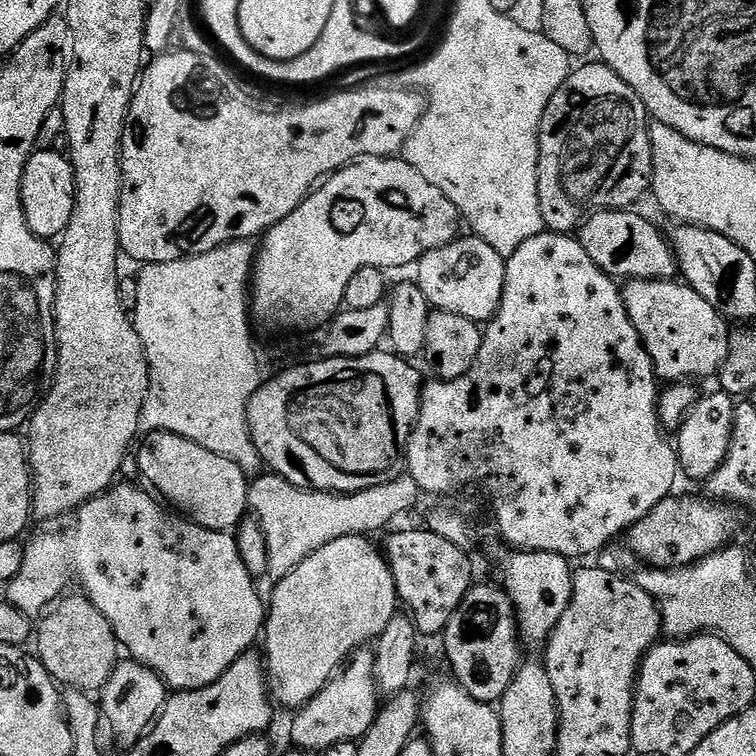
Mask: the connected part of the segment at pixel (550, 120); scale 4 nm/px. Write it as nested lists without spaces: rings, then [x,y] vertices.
[[[603,62],[595,63],[584,64],[581,68],[579,65],[569,72],[558,94],[550,98],[546,114],[542,114],[538,202],[542,206],[545,229],[549,232],[572,234],[594,212],[604,212],[608,208],[631,209],[643,196],[649,195],[652,187],[650,117],[646,106],[613,68]]]

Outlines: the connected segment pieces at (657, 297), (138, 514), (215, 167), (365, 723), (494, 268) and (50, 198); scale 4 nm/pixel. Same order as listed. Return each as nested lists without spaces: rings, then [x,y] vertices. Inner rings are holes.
[[[675,279],[627,281],[622,291],[630,322],[634,322],[634,330],[638,330],[638,338],[643,342],[646,354],[652,360],[652,366],[661,381],[697,382],[696,380],[704,380],[707,376],[715,377],[728,353],[729,325],[714,310],[714,306],[710,306],[710,302],[702,298],[702,294],[695,292],[691,284],[676,283]]]
[[[132,482],[113,483],[105,495],[95,496],[93,500],[86,501],[82,507],[76,509],[74,515],[67,521],[69,524],[65,528],[60,528],[57,532],[40,532],[32,541],[27,541],[24,544],[22,571],[18,573],[18,578],[14,578],[7,584],[6,599],[9,604],[22,610],[22,614],[26,614],[29,618],[36,618],[45,610],[51,609],[71,589],[68,587],[77,580],[84,587],[81,588],[83,595],[87,596],[90,603],[104,615],[106,622],[110,622],[116,635],[117,645],[123,651],[125,648],[128,651],[125,653],[131,659],[157,672],[164,680],[165,685],[177,692],[189,692],[198,690],[202,686],[210,686],[210,682],[218,682],[218,678],[222,678],[222,674],[226,674],[226,670],[230,670],[230,666],[234,666],[237,658],[253,647],[252,643],[255,640],[257,643],[261,639],[266,615],[265,601],[263,599],[260,601],[260,592],[256,589],[257,581],[250,574],[250,570],[246,570],[246,562],[242,562],[242,554],[238,554],[236,538],[231,531],[219,532],[204,529],[192,519],[169,510],[151,491],[143,492],[142,489],[135,487],[138,486]]]
[[[169,50],[157,55],[152,65],[143,69],[132,93],[132,104],[128,116],[124,119],[124,137],[120,147],[120,165],[122,166],[122,194],[120,195],[120,213],[118,214],[118,234],[120,250],[125,257],[137,260],[137,265],[157,264],[158,262],[178,262],[187,256],[201,256],[223,244],[235,240],[252,240],[263,237],[282,218],[294,214],[294,210],[307,197],[313,188],[325,178],[344,168],[353,160],[363,156],[396,156],[410,138],[424,116],[426,100],[419,91],[400,88],[360,88],[357,92],[340,92],[337,96],[328,96],[325,100],[316,100],[305,108],[284,108],[281,112],[263,112],[255,108],[248,100],[240,97],[240,92],[232,88],[228,72],[212,56],[202,57],[187,50]]]
[[[368,646],[356,648],[348,655],[343,666],[333,674],[328,685],[309,704],[305,704],[303,708],[297,711],[295,715],[297,717],[293,720],[290,728],[291,740],[298,747],[306,750],[324,750],[348,740],[352,740],[351,742],[359,741],[376,718],[378,711],[376,696],[378,697],[378,689],[375,680],[375,654],[373,649]]]
[[[474,234],[467,235],[461,235],[438,250],[430,250],[430,254],[415,265],[414,280],[435,311],[462,314],[462,318],[487,322],[496,315],[502,302],[506,260],[485,240],[479,240]]]
[[[35,151],[22,170],[22,210],[26,214],[26,226],[38,238],[52,242],[63,236],[70,226],[70,214],[74,214],[76,179],[72,162],[67,155],[54,151]]]

